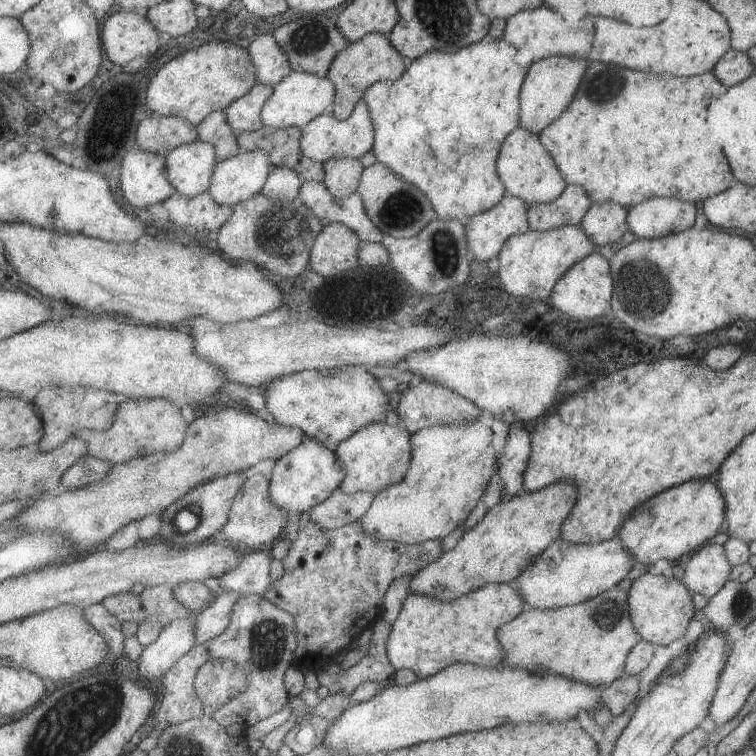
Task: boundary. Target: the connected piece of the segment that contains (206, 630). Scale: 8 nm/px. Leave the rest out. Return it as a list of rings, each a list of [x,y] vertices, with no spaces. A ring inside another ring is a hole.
[[[235,591],[220,594],[205,612],[199,613],[198,622],[195,624],[195,634],[198,638],[195,646],[221,636],[229,628],[235,602],[240,600],[241,596],[241,593]]]

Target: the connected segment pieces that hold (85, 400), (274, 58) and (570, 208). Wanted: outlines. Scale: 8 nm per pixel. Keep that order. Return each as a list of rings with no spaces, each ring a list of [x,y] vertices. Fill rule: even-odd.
[[[77,386],[77,388],[46,388],[33,401],[35,408],[44,419],[45,436],[37,448],[41,452],[53,452],[64,445],[79,430],[95,429],[99,432],[111,430],[119,406],[127,400],[123,394],[111,394],[98,388]]]
[[[273,33],[252,35],[250,45],[246,49],[255,64],[258,83],[276,87],[294,71],[289,56],[279,46]]]
[[[568,184],[563,192],[548,203],[533,203],[526,210],[530,230],[545,232],[562,226],[577,226],[591,200],[581,186]]]

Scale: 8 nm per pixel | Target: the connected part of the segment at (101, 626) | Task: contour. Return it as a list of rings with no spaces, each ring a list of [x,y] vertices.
[[[97,603],[85,609],[85,618],[107,639],[111,654],[125,655],[126,640],[121,620],[103,604]]]

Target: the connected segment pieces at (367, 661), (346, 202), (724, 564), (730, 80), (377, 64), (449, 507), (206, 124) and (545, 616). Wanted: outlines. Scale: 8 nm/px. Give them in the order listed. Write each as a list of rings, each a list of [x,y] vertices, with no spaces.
[[[383,619],[378,620],[374,626],[375,632],[373,632],[372,644],[368,648],[367,654],[361,657],[356,664],[343,671],[339,669],[338,662],[329,662],[323,670],[317,672],[320,686],[325,686],[333,694],[347,692],[351,696],[359,686],[366,682],[381,682],[393,676],[393,672],[395,673],[397,670],[393,666],[393,662],[391,662],[388,653],[388,640],[392,632],[392,626]]]
[[[304,181],[300,195],[303,202],[311,207],[313,214],[323,222],[323,226],[331,223],[346,224],[357,233],[363,244],[384,241],[386,234],[369,218],[364,198],[358,192],[347,198],[335,198],[325,181]]]
[[[708,543],[692,552],[680,581],[690,592],[711,597],[728,581],[731,567],[723,546]]]
[[[730,48],[715,63],[713,74],[719,78],[719,82],[723,86],[729,88],[729,86],[745,80],[754,70],[753,63],[746,52]]]
[[[369,33],[359,41],[351,43],[337,54],[327,76],[337,89],[337,96],[330,111],[337,120],[347,120],[356,109],[357,103],[365,97],[369,87],[376,82],[401,80],[408,68],[408,63],[386,34]]]
[[[479,420],[453,426],[439,426],[417,431],[412,434],[413,458],[408,476],[401,484],[394,484],[387,490],[379,491],[367,514],[360,518],[365,534],[381,540],[414,545],[428,540],[440,540],[461,526],[467,514],[475,508],[483,490],[489,482],[489,476],[495,470],[495,454],[491,450],[491,430]]]
[[[216,110],[209,114],[198,125],[197,132],[201,142],[213,144],[217,148],[217,160],[219,162],[229,160],[243,150],[237,142],[238,136],[229,124],[226,110]]]
[[[616,586],[579,604],[545,610],[527,608],[499,626],[496,637],[505,650],[505,660],[499,666],[524,668],[531,674],[557,674],[593,688],[607,687],[619,678],[627,652],[642,639],[630,619],[627,593]]]

